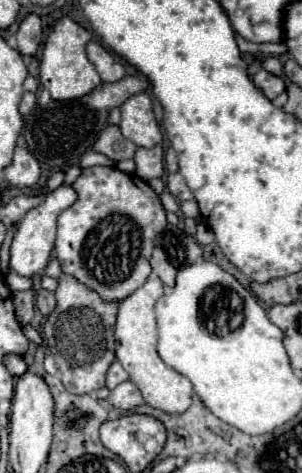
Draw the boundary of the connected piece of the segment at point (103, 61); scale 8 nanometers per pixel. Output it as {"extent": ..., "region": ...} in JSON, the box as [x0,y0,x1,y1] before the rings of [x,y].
{"extent":[87,42,125,82],"region":[[[91,42],[87,46],[87,58],[97,68],[103,82],[117,82],[117,80],[121,80],[125,76],[123,64],[109,50],[105,50],[97,42]]]}

